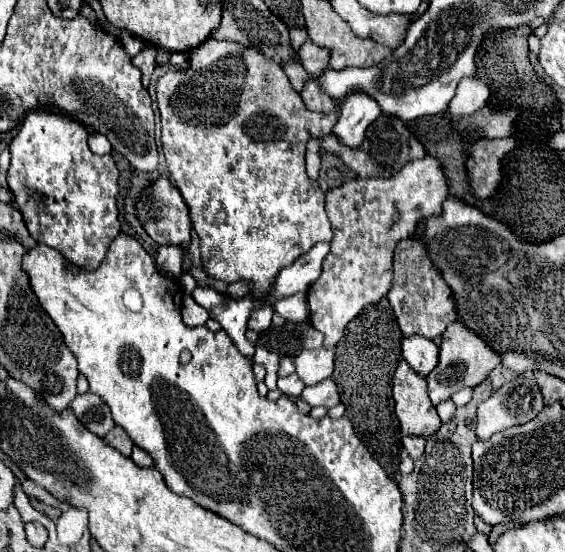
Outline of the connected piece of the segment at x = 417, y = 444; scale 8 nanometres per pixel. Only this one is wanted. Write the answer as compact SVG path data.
M404 436L402 442L412 458L422 456L422 452L424 452L424 438L422 436Z

